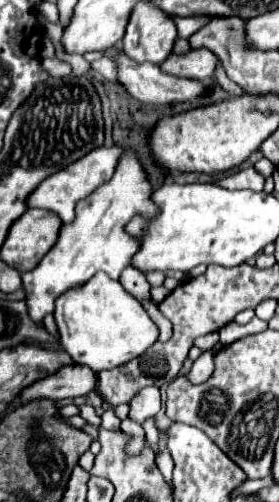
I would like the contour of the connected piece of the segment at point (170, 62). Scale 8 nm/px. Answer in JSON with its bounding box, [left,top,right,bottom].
[163,47,217,81]

